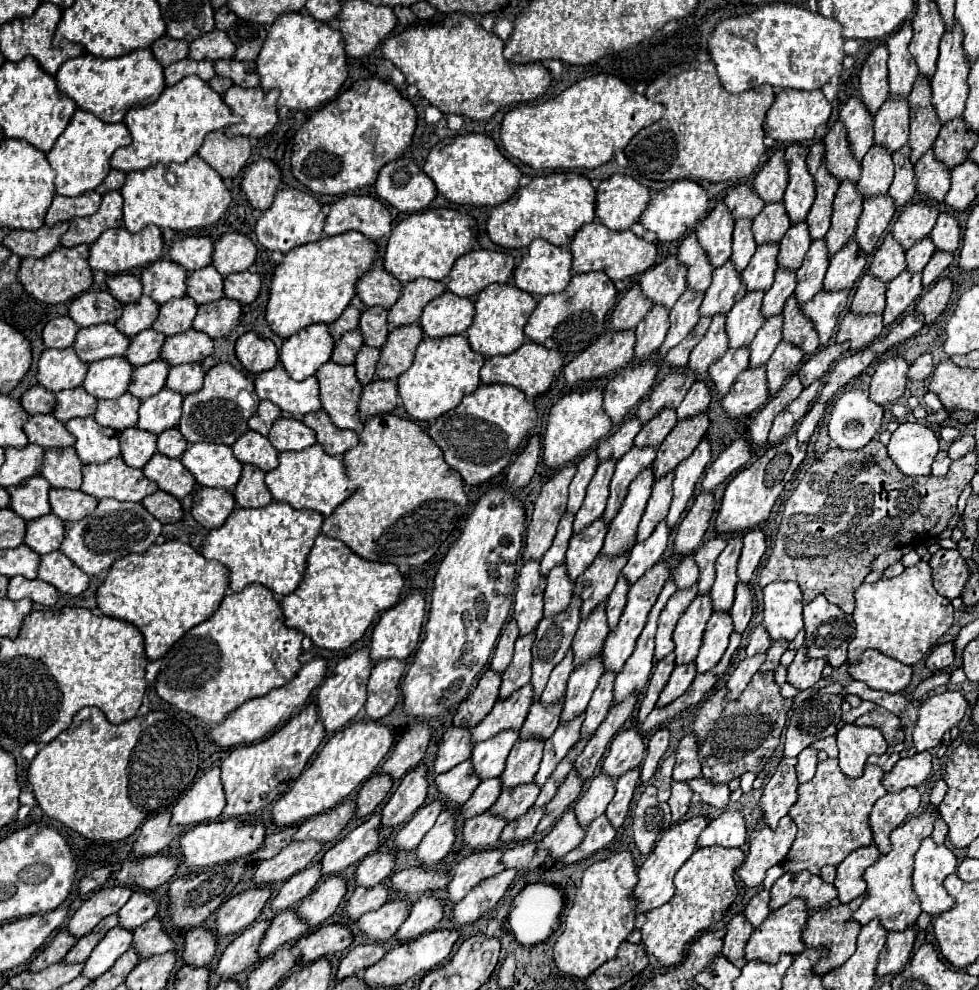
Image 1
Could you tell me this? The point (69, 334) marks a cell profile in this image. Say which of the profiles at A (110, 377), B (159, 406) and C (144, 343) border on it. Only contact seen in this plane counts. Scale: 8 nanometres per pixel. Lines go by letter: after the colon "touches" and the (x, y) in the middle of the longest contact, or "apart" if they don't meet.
A: apart
B: apart
C: apart

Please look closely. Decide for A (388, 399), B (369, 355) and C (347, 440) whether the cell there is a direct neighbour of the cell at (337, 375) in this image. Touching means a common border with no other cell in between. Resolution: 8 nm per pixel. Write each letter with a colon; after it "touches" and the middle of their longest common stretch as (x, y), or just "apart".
A: touches (358, 403)
B: touches (356, 376)
C: touches (333, 422)

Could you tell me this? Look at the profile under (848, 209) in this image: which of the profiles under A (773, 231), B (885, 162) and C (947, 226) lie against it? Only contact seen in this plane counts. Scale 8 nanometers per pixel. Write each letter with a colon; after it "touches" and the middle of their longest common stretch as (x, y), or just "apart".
A: apart
B: touches (858, 192)
C: apart

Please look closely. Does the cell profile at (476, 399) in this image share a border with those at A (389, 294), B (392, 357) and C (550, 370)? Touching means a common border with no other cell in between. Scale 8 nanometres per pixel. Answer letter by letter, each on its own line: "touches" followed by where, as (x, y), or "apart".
A: apart
B: apart
C: touches (509, 384)

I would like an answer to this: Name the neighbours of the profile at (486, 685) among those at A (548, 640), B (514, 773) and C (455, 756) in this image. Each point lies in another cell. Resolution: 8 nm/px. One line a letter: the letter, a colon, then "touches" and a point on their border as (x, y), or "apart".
A: apart
B: apart
C: touches (461, 726)

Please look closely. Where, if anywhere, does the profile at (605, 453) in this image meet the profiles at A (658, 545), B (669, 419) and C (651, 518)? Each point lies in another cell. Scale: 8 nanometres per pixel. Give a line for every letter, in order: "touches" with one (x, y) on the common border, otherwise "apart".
A: apart
B: touches (635, 436)
C: apart

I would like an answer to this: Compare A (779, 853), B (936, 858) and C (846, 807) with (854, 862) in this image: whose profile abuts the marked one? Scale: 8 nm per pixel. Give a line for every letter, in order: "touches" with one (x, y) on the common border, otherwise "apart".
A: apart
B: apart
C: touches (853, 851)

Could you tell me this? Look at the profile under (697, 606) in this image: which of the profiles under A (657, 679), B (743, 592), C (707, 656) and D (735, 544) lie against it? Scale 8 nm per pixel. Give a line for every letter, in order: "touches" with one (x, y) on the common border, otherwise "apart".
A: touches (674, 659)
B: apart
C: touches (702, 636)
D: touches (711, 601)

